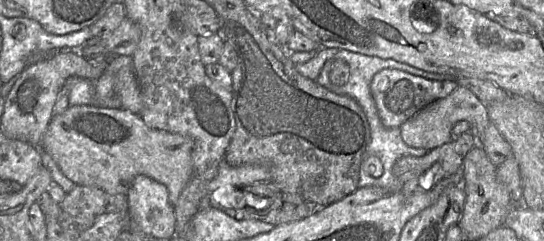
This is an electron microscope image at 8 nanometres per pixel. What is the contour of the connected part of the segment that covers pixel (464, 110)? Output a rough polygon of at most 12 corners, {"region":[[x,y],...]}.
{"region":[[466,87],[419,111],[400,127],[410,147],[448,142],[461,120],[479,135],[488,107]]}

